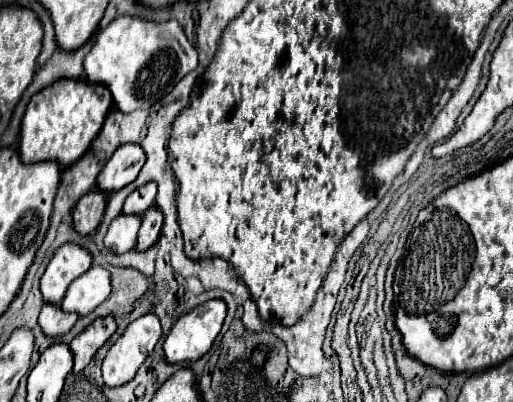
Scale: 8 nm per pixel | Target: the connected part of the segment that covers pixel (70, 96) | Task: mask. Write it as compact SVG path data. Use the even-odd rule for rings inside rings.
M60 78L32 96L26 114L22 118L20 134L20 158L22 162L54 160L62 166L70 166L86 154L90 142L100 132L102 122L112 106L112 94L104 84L92 84L86 80Z

